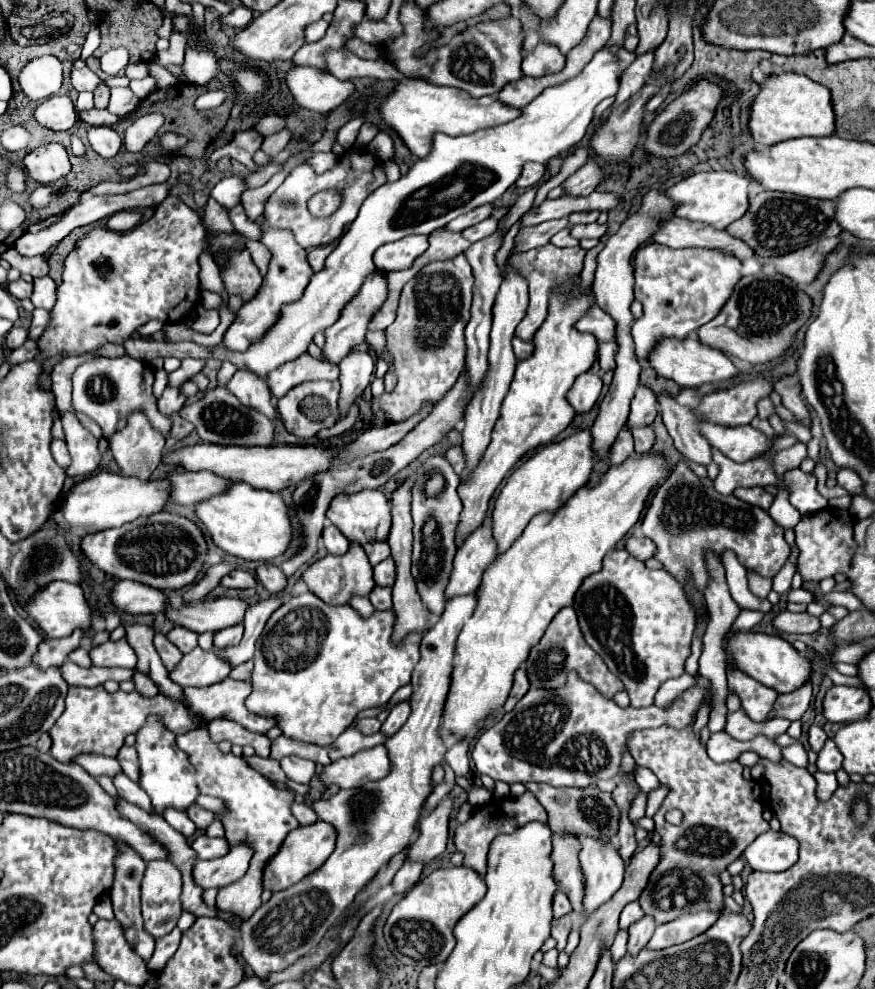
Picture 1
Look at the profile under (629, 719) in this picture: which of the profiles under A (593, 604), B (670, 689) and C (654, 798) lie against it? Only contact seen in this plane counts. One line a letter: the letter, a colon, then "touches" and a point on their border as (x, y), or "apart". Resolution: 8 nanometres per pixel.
A: touches (641, 707)
B: touches (679, 697)
C: apart

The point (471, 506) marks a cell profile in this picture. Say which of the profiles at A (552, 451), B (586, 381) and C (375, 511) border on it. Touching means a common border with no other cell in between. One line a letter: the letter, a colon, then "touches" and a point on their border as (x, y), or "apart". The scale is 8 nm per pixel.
A: touches (543, 445)
B: touches (570, 388)
C: apart

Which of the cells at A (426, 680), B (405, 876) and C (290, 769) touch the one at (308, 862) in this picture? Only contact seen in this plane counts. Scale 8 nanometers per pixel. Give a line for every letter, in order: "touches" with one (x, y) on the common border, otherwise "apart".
A: touches (323, 863)
B: apart
C: apart

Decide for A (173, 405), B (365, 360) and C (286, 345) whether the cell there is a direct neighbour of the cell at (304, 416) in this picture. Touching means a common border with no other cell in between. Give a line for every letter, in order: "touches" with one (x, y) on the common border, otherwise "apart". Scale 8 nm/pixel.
A: apart
B: touches (337, 400)
C: apart

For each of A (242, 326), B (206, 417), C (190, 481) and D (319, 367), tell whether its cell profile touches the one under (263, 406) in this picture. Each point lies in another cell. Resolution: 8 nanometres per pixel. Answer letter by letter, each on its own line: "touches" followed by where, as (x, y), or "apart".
A: apart
B: touches (247, 406)
C: apart
D: touches (268, 387)

